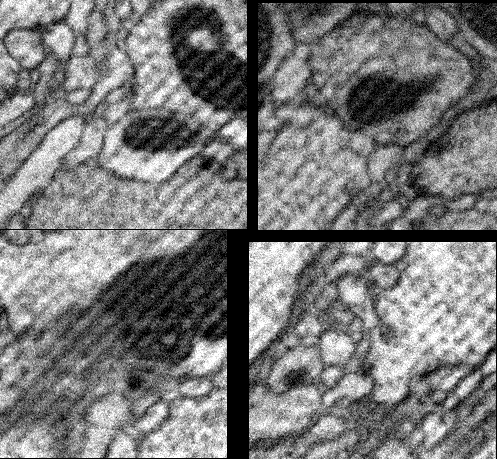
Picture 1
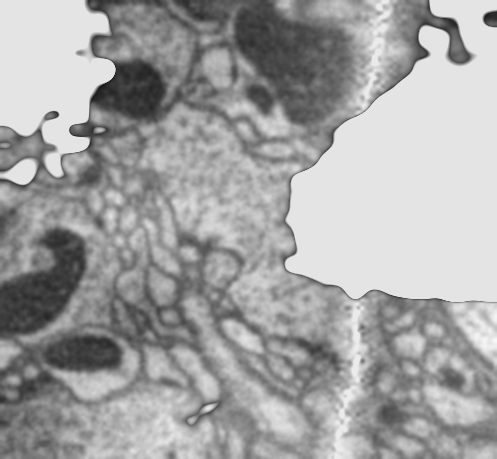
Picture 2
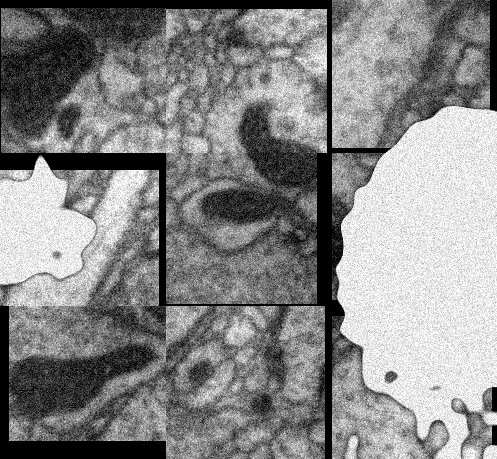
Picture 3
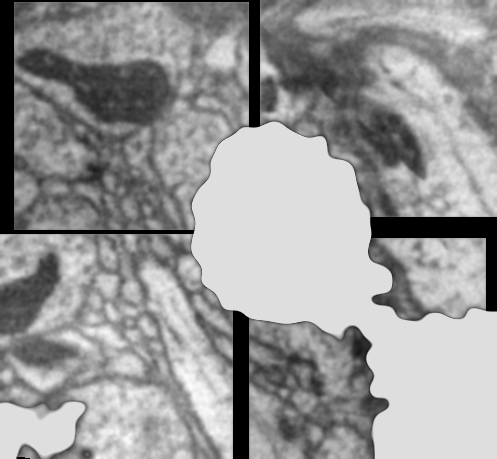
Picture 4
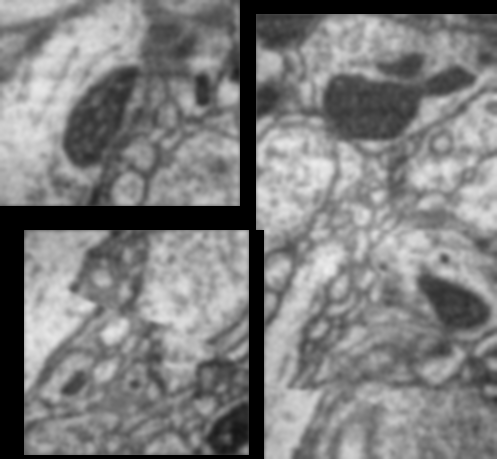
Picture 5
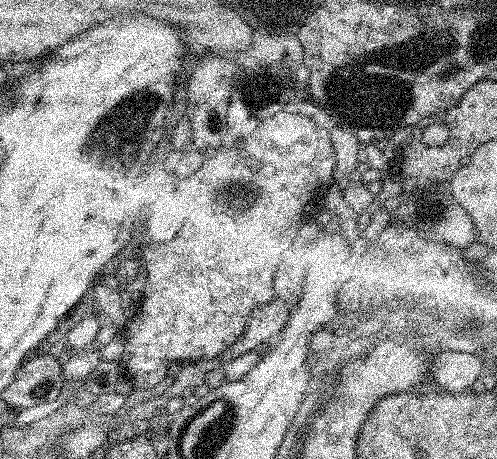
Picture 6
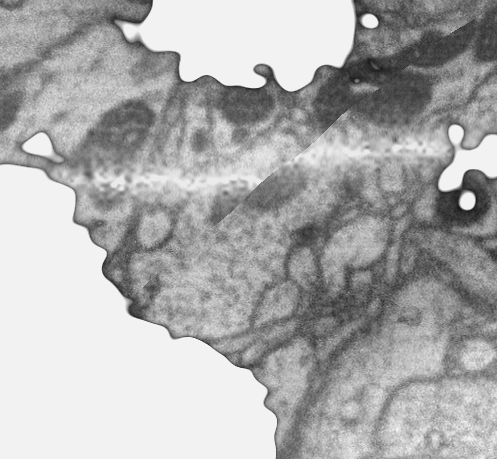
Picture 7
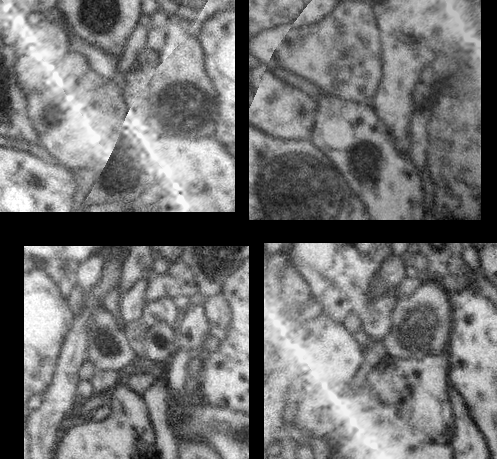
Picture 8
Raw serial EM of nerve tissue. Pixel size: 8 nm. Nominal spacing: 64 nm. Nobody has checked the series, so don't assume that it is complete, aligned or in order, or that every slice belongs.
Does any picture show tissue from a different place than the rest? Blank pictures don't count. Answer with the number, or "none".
8

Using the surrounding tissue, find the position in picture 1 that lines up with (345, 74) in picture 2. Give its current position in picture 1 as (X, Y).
(133, 311)

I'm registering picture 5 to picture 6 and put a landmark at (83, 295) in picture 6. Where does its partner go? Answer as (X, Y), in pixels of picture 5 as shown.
(81, 280)

